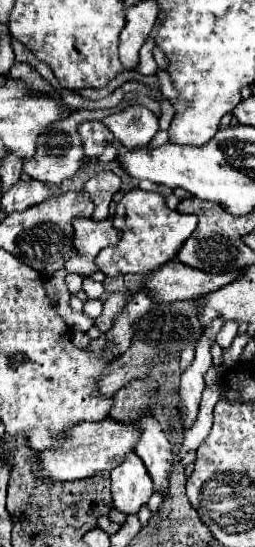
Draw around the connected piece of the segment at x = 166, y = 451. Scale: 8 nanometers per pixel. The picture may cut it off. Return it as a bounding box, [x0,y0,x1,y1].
[134,415,174,493]

